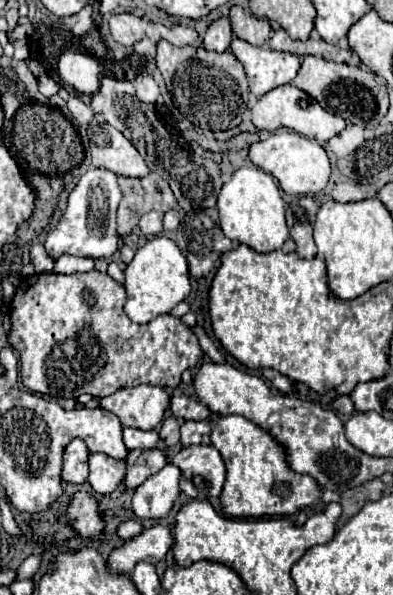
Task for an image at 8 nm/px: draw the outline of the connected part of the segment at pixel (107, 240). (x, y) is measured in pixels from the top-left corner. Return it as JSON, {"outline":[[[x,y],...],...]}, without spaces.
{"outline":[[[87,169],[79,183],[67,197],[67,207],[59,223],[47,233],[45,249],[51,259],[59,255],[75,255],[75,257],[91,257],[91,259],[111,259],[119,249],[119,233],[117,233],[117,207],[121,201],[121,189],[117,185],[117,175],[109,169]]]}

